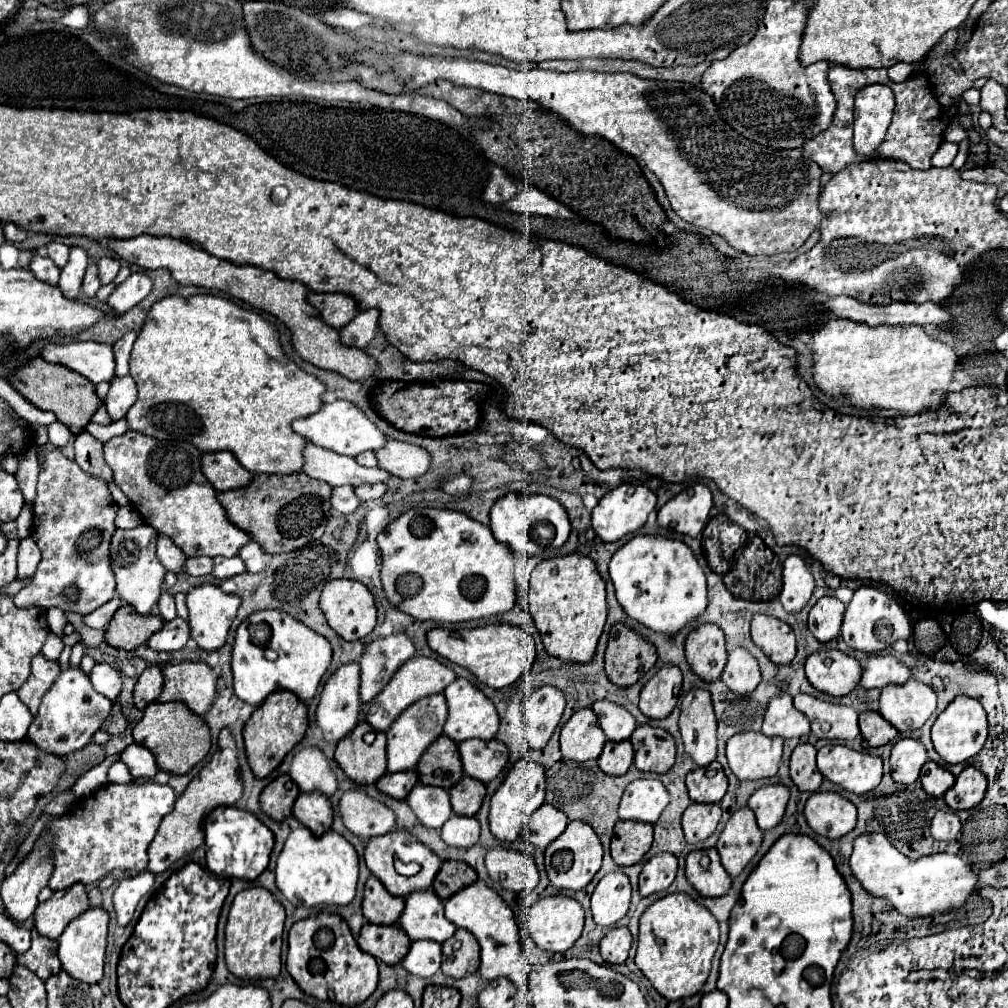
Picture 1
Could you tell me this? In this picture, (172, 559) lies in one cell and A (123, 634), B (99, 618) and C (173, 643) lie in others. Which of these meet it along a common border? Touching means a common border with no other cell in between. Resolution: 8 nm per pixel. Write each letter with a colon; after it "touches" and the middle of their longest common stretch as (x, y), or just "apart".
A: apart
B: apart
C: apart

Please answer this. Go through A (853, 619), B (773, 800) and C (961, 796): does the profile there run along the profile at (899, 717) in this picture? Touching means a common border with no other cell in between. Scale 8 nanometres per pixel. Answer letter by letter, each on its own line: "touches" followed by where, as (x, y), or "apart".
A: apart
B: apart
C: apart

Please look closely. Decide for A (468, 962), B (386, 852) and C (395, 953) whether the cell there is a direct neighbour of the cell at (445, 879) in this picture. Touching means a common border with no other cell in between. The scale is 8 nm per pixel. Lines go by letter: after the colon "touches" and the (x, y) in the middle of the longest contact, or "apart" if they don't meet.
A: apart
B: touches (436, 874)
C: apart

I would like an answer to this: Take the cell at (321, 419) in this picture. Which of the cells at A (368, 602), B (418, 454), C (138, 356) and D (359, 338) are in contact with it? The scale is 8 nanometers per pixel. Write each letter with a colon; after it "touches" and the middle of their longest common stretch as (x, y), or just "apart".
A: apart
B: touches (381, 446)
C: touches (300, 417)
D: apart

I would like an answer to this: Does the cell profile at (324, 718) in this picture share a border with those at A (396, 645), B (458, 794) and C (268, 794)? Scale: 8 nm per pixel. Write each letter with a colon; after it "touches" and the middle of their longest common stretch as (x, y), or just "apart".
A: touches (359, 682)
B: apart
C: apart

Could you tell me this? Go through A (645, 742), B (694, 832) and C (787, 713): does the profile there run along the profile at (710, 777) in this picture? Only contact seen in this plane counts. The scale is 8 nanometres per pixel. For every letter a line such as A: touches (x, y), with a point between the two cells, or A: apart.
A: apart
B: touches (705, 802)
C: apart

